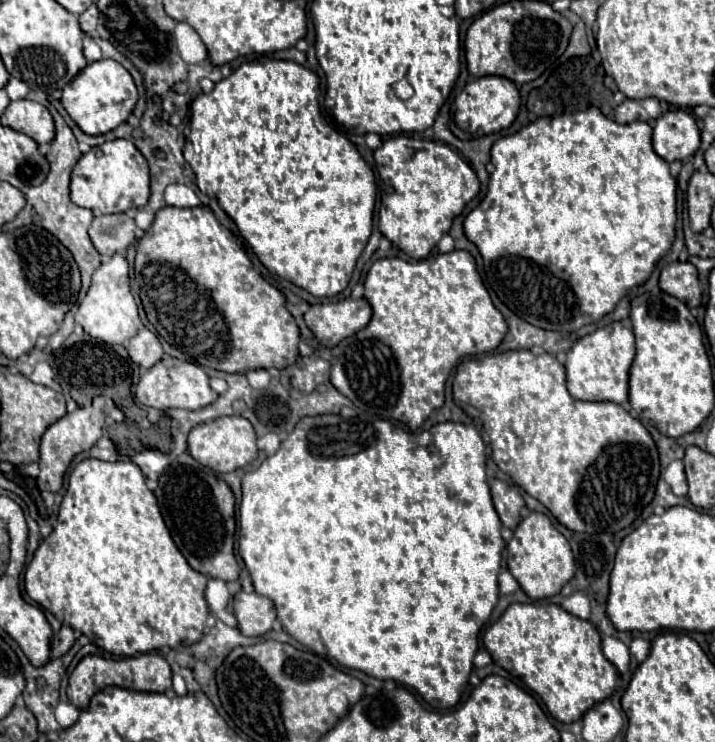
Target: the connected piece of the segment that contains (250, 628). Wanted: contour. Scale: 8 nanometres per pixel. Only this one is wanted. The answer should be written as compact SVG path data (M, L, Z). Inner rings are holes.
M238 591L234 595L234 615L238 619L238 629L242 635L260 637L272 629L276 619L276 609L272 599L258 593Z

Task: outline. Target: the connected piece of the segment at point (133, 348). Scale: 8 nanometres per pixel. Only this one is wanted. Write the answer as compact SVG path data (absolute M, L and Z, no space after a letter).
M142 329L138 331L132 339L128 339L126 343L126 351L130 355L130 359L140 367L140 369L150 369L152 365L156 365L164 351L162 351L162 345L158 341L158 337L148 331L148 329Z

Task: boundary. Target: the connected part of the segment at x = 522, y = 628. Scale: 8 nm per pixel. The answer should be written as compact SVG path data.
M512 603L504 615L486 629L482 637L492 661L506 669L510 675L520 677L540 699L544 701L550 715L562 723L578 721L586 709L594 707L612 695L616 685L616 667L604 657L600 647L598 629L584 619L578 619L554 603Z

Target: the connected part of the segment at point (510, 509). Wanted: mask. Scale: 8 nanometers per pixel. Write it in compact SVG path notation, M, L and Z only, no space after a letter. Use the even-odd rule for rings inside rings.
M494 479L490 485L490 491L492 491L492 501L502 525L508 529L514 529L520 521L520 509L524 507L524 499L518 493L518 487L514 483Z

